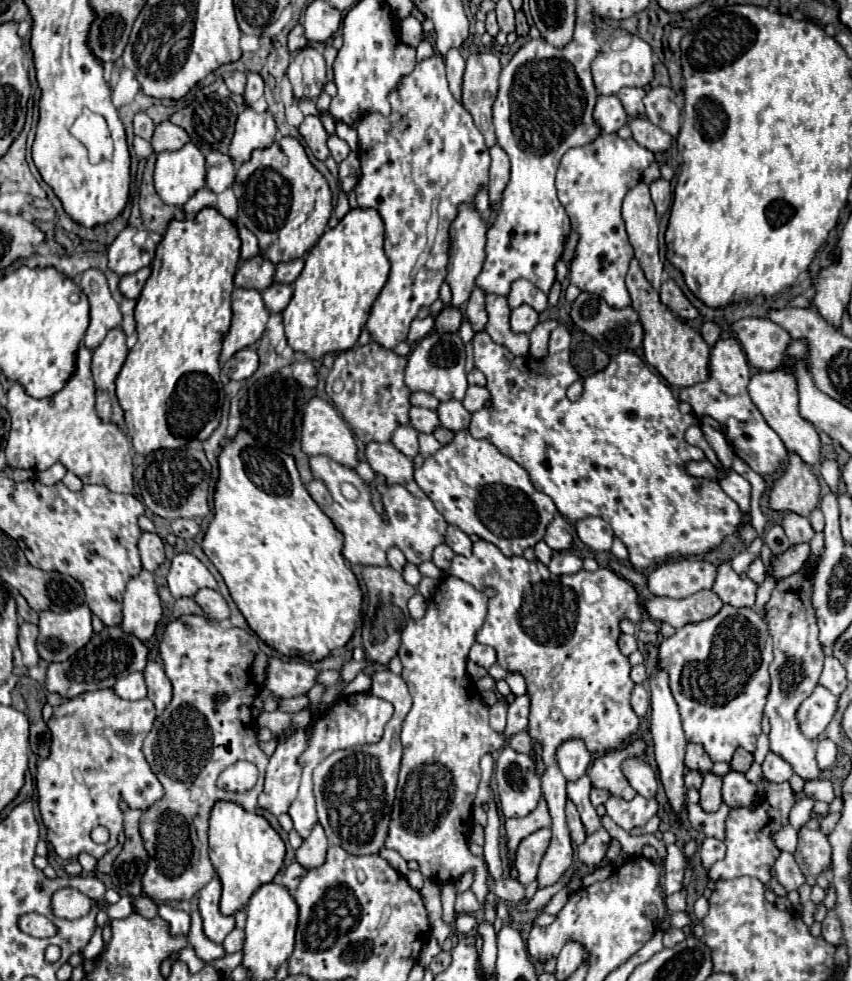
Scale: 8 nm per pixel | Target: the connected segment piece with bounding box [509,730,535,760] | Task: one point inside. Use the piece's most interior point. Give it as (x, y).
(521, 742)

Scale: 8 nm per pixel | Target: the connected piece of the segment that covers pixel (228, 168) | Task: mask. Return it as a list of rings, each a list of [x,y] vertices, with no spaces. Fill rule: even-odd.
[[[209,152],[205,156],[205,166],[207,166],[205,184],[207,184],[209,190],[219,194],[219,192],[233,186],[233,182],[235,182],[235,166],[233,166],[233,160],[227,154]]]

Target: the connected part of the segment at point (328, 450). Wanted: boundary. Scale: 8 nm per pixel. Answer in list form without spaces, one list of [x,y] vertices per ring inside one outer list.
[[[311,398],[307,404],[305,404],[305,410],[303,410],[303,450],[305,454],[309,456],[317,456],[317,454],[325,454],[337,462],[341,462],[343,466],[349,466],[349,468],[355,468],[357,460],[355,460],[355,454],[357,454],[357,446],[355,446],[355,440],[353,440],[353,432],[349,428],[349,424],[341,418],[339,410],[329,404],[327,400],[323,398]]]

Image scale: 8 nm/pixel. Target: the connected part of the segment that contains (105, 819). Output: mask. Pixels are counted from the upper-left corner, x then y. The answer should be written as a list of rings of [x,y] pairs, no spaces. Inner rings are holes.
[[[111,688],[79,694],[77,698],[71,698],[55,708],[53,718],[47,722],[53,734],[51,754],[37,766],[37,794],[41,818],[43,824],[47,826],[47,840],[61,858],[71,860],[77,858],[81,852],[101,858],[103,854],[107,854],[111,848],[117,846],[117,838],[123,832],[125,812],[119,810],[119,804],[125,802],[129,810],[145,810],[165,794],[161,782],[151,772],[141,750],[143,740],[153,726],[153,720],[155,720],[155,706],[149,698],[127,702],[119,698]],[[97,826],[105,826],[109,830],[111,834],[109,842],[95,844],[91,840],[89,834]]]

